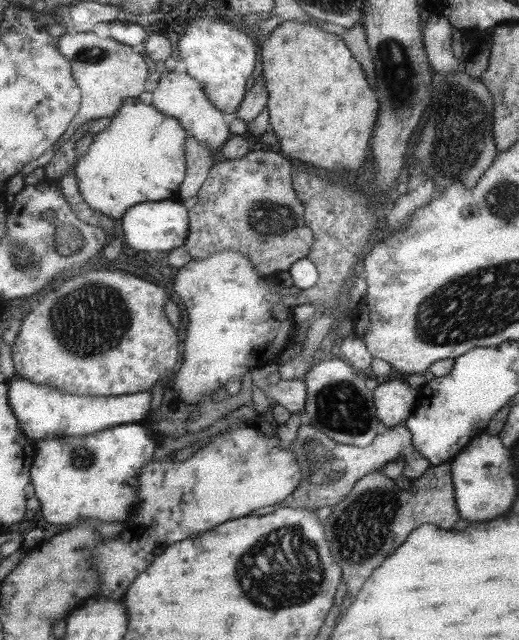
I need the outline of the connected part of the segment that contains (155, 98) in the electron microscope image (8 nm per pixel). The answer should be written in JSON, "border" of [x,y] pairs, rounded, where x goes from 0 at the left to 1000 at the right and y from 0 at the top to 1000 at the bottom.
{"border":[[[320,111],[314,119],[304,122],[291,150],[291,164],[318,181],[331,181],[343,188],[366,213],[378,216],[387,227],[399,230],[414,244],[416,231],[426,231],[437,219],[437,194],[430,188],[430,178],[422,175],[401,153],[395,150],[389,131],[364,119],[360,114],[341,114]]]}

